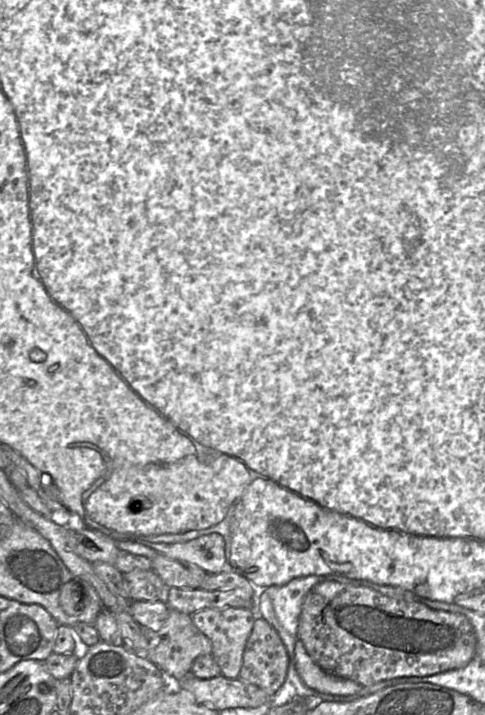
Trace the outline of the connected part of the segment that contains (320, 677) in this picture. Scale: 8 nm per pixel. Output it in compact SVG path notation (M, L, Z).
M300 639L295 643L293 663L303 683L319 693L330 695L354 695L359 692L361 684L329 673L313 662Z

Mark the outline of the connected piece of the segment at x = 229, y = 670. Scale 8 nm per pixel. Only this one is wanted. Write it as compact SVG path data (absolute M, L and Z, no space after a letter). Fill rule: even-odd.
M241 607L204 608L191 617L194 625L211 641L212 656L220 667L221 675L231 679L238 678L246 642L256 619L256 611Z

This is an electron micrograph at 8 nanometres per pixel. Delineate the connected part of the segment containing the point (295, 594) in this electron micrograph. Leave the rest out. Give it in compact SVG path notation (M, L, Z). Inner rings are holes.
M309 575L295 578L284 585L270 586L263 591L271 599L274 613L280 625L291 635L298 632L299 617L306 594L316 584L327 580L356 586L356 583L365 585L379 585L366 580L352 579L339 575Z

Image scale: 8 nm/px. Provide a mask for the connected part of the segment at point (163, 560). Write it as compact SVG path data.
M161 553L152 559L152 570L158 574L166 588L200 588L206 571L199 566L173 560Z

